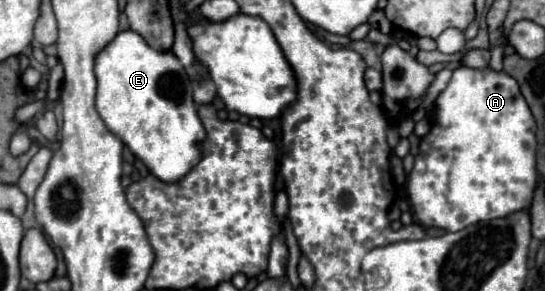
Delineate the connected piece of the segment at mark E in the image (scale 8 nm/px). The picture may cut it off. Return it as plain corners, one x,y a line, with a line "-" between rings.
131,29
121,31
97,55
95,75
97,75
97,111
103,123
113,135
117,135
129,147
129,151
137,159
141,159
147,165
151,175
155,175
163,183
177,183
201,161
205,129
197,115
197,105
193,101
193,91
189,89
185,69
173,53
159,53
157,49
151,49
143,41
143,37
139,37

